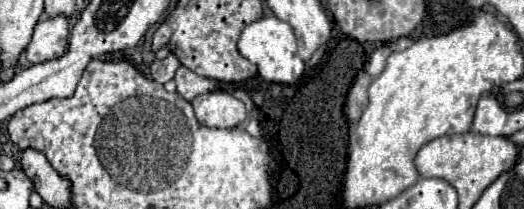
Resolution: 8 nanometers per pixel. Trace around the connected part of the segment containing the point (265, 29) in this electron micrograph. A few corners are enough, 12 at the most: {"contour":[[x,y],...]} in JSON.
{"contour":[[275,16],[245,26],[237,48],[267,82],[305,72],[293,28]]}

